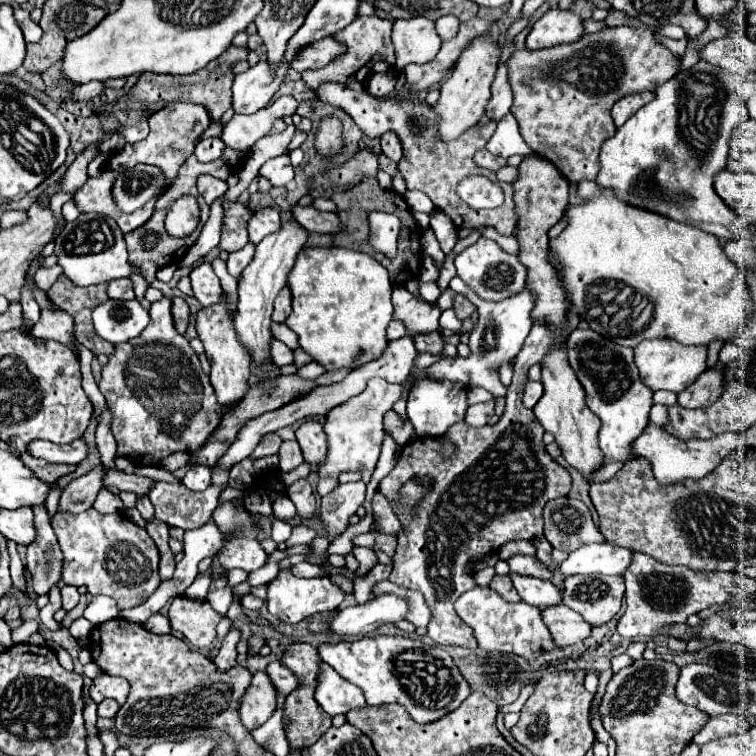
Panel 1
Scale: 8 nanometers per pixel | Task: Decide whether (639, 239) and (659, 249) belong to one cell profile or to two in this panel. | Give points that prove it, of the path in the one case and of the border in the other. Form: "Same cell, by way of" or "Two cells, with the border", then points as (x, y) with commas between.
Same cell, by way of (649, 248)

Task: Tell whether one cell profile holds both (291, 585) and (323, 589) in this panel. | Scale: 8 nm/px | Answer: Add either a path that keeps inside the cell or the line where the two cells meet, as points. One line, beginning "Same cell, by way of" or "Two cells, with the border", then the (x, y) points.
Same cell, by way of (320, 589)

